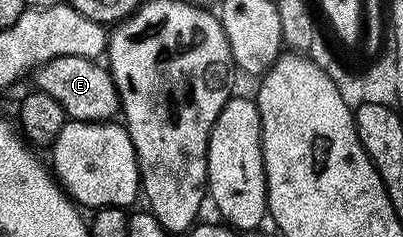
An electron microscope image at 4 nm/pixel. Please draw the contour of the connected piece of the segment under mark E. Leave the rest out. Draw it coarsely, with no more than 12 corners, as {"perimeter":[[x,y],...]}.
{"perimeter":[[59,57],[38,89],[74,121],[106,121],[121,108],[99,60]]}

